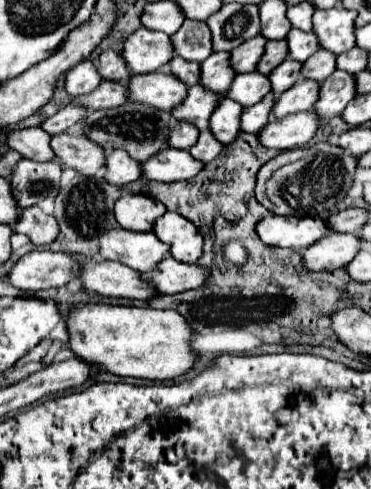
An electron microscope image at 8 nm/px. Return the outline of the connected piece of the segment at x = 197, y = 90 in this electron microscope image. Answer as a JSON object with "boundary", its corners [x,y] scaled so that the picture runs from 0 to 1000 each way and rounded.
{"boundary":[[[536,172],[509,176],[504,180],[504,200],[493,204],[493,217],[472,217],[472,225],[461,225],[461,237],[472,245],[504,245],[520,258],[531,258],[536,266],[558,266],[563,262],[563,241],[580,225],[585,209],[601,196],[606,192],[574,192]]]}

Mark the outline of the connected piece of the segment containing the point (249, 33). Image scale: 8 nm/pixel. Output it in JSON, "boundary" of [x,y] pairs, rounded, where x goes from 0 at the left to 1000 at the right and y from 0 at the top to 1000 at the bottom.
{"boundary":[[[601,8],[590,25],[558,37],[558,53],[569,61],[574,102],[623,106],[660,82],[698,70],[698,12],[666,8]]]}

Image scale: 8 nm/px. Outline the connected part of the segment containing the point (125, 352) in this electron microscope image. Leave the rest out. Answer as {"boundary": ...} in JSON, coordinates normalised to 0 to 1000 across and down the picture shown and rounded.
{"boundary":[[[202,622],[181,638],[175,663],[186,683],[181,708],[202,732],[315,769],[456,777],[499,765],[526,744],[526,724],[509,708],[520,675],[472,634]]]}

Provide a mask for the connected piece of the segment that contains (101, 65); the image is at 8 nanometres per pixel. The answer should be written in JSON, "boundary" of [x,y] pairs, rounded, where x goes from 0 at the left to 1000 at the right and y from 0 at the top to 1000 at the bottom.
{"boundary":[[[283,102],[267,115],[261,143],[267,143],[267,151],[278,151],[278,164],[305,164],[305,168],[332,168],[332,172],[342,172],[348,155],[353,155],[321,102]]]}

